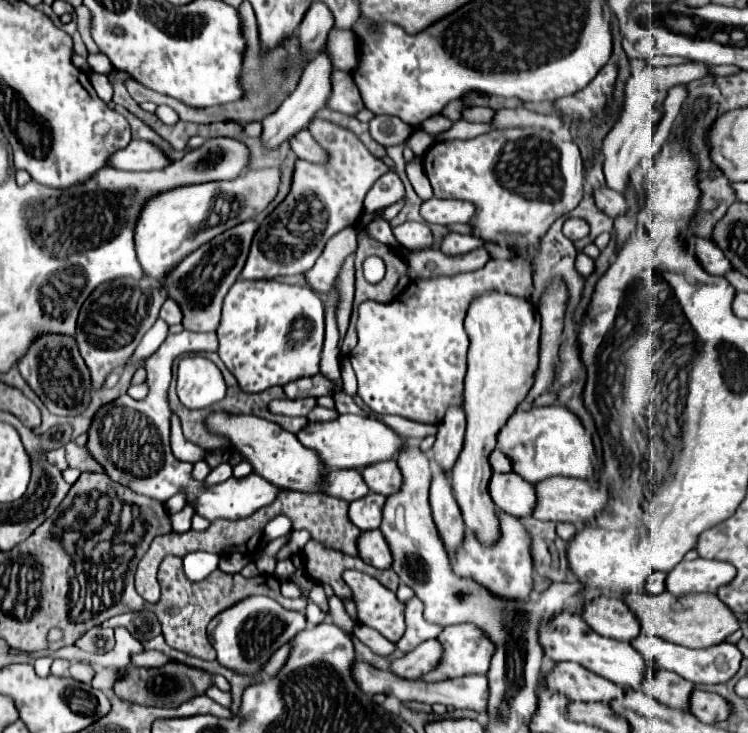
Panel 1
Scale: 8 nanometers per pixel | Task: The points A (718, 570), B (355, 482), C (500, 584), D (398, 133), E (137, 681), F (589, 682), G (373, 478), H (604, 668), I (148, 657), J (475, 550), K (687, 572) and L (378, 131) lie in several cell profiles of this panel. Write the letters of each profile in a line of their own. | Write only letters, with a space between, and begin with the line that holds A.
A K
B
C J
D L
E
F
G
H
I

